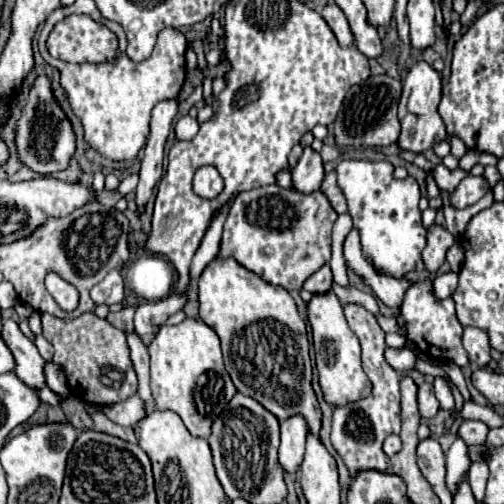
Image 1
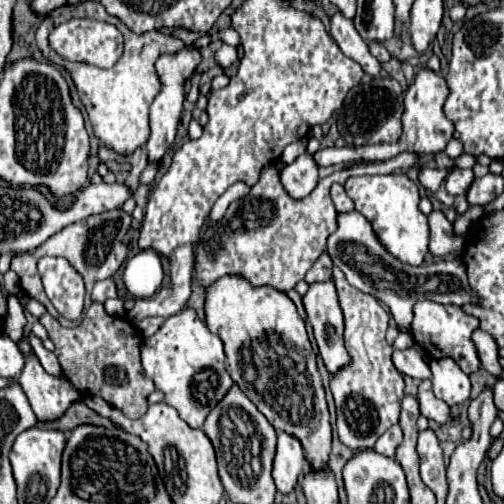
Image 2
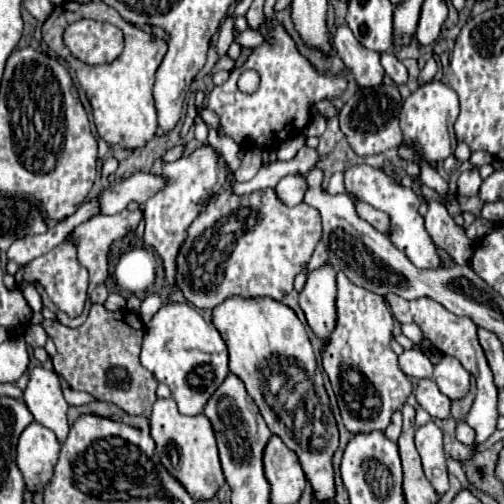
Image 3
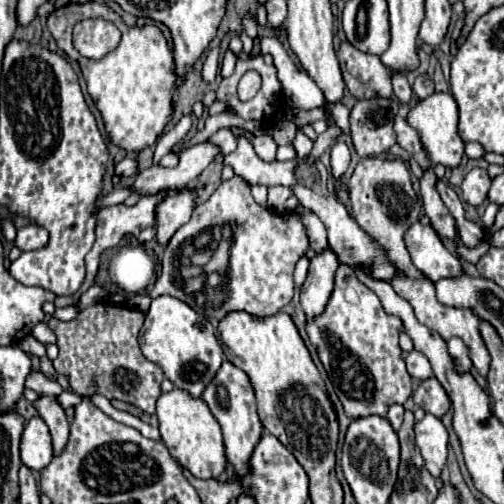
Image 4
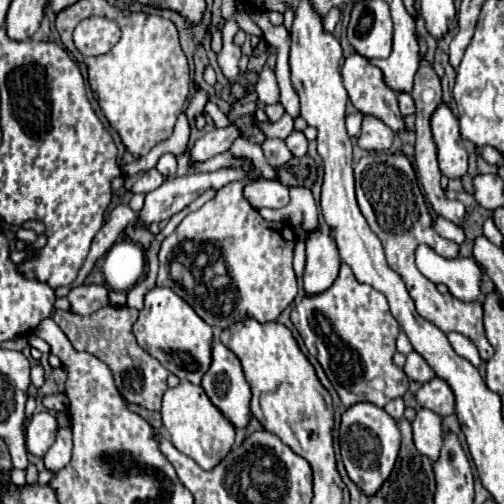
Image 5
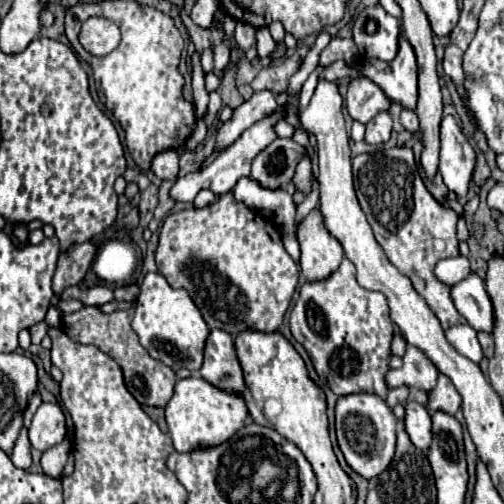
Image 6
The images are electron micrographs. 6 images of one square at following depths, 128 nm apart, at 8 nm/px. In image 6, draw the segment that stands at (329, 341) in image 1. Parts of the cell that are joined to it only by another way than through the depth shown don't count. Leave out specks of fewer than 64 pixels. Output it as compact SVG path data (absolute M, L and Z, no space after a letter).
M312 210L298 224L298 242L302 248L300 270L306 280L328 278L344 258L340 242L324 228L324 216L320 210Z

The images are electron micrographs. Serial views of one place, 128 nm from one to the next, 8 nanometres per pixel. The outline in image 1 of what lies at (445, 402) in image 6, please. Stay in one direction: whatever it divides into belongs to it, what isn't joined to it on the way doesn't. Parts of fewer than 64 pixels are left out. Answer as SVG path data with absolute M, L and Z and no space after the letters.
M424 382L420 388L418 388L418 408L420 408L420 416L422 418L432 418L438 414L440 410L440 402L436 400L434 396L434 388L432 384Z

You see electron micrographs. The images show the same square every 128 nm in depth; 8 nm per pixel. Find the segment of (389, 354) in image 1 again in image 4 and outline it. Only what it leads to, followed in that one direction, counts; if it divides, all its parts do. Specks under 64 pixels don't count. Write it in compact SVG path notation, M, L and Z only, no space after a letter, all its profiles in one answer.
M412 350L408 356L406 356L406 368L408 368L408 374L416 380L426 380L432 376L432 368L430 368L430 362L424 354Z

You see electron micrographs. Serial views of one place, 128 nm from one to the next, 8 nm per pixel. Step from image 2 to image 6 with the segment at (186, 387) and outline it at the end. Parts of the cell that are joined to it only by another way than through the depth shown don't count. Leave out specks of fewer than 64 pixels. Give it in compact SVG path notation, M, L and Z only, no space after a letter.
M160 272L146 274L140 286L140 296L134 306L132 328L138 334L140 344L152 358L168 364L172 370L180 368L190 368L192 372L200 370L204 342L208 338L210 328L204 322L196 304L192 302L190 294L184 288L172 288Z

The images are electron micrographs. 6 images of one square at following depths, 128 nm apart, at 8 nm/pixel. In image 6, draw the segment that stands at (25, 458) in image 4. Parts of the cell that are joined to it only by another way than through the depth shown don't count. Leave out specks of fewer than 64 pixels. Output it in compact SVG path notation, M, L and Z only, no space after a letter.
M42 402L32 418L28 436L30 444L40 452L60 444L66 436L66 416L62 408L52 402Z

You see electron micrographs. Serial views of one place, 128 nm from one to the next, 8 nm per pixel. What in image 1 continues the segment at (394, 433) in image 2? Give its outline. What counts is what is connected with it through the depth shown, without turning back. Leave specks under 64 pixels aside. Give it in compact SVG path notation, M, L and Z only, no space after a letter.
M396 434L388 436L388 438L384 440L384 454L390 458L390 456L394 456L394 454L400 450L400 446L402 446L400 436L396 436Z

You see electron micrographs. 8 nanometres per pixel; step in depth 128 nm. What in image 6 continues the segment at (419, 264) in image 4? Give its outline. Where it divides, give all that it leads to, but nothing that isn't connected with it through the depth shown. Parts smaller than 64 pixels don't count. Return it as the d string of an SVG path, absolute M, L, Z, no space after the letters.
M470 272L468 278L452 286L452 300L456 310L468 320L468 324L476 332L492 332L494 330L494 306L486 292L484 280Z

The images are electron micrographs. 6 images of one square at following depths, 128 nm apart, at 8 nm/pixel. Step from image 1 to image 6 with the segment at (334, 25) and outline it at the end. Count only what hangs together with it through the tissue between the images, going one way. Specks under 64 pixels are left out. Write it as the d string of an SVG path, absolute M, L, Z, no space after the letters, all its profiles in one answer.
M360 76L350 82L348 96L346 96L346 108L348 108L348 114L352 116L352 120L366 124L378 112L388 110L388 106L390 106L390 100L372 80Z

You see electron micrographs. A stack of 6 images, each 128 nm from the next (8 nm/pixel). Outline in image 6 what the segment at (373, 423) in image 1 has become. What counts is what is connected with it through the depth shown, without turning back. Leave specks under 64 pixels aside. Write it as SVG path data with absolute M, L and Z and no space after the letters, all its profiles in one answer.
M344 258L340 268L326 280L302 284L290 312L290 330L296 342L306 348L316 374L336 396L372 392L386 398L388 388L384 384L384 372L392 356L390 342L394 336L394 322L390 320L384 296L358 286L356 268L348 258Z

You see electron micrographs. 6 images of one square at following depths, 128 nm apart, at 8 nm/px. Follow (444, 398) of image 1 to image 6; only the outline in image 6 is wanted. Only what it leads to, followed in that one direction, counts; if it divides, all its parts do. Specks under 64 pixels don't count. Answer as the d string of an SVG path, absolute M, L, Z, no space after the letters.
M460 324L446 330L446 338L448 342L466 358L470 358L472 362L480 362L482 360L482 348L478 342L478 334L470 324Z

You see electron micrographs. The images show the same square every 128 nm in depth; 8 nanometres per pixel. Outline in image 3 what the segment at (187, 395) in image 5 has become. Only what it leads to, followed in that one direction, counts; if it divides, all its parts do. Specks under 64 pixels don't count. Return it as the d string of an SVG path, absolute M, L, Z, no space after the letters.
M158 398L150 416L150 434L164 468L176 476L194 498L212 498L224 484L220 458L216 452L216 436L204 414L184 416L178 412L174 398Z

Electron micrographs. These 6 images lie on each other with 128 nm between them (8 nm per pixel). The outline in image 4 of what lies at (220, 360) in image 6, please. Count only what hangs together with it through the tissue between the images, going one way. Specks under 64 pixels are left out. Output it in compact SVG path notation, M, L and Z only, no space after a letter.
M224 358L220 370L212 378L212 382L206 386L202 400L208 404L210 412L214 414L214 418L222 426L228 462L234 466L236 472L246 472L248 456L252 454L252 448L256 446L256 440L260 440L260 434L262 434L262 424L260 424L258 414L256 414L254 388L250 384L248 376L244 376L244 372L240 368L236 368L230 360Z

